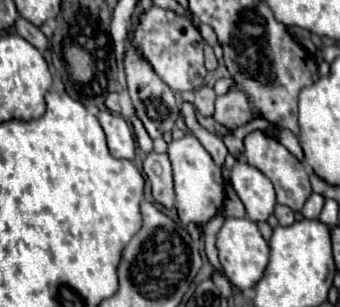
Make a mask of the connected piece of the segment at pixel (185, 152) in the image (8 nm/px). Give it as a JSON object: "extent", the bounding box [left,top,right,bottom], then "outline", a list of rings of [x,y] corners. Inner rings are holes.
{"extent":[167,133,223,225],"outline":[[[187,133],[183,139],[171,141],[167,155],[173,163],[173,179],[175,179],[175,209],[183,223],[203,225],[213,219],[223,207],[223,177],[219,167],[213,163],[211,155],[197,141],[195,135]]]}

